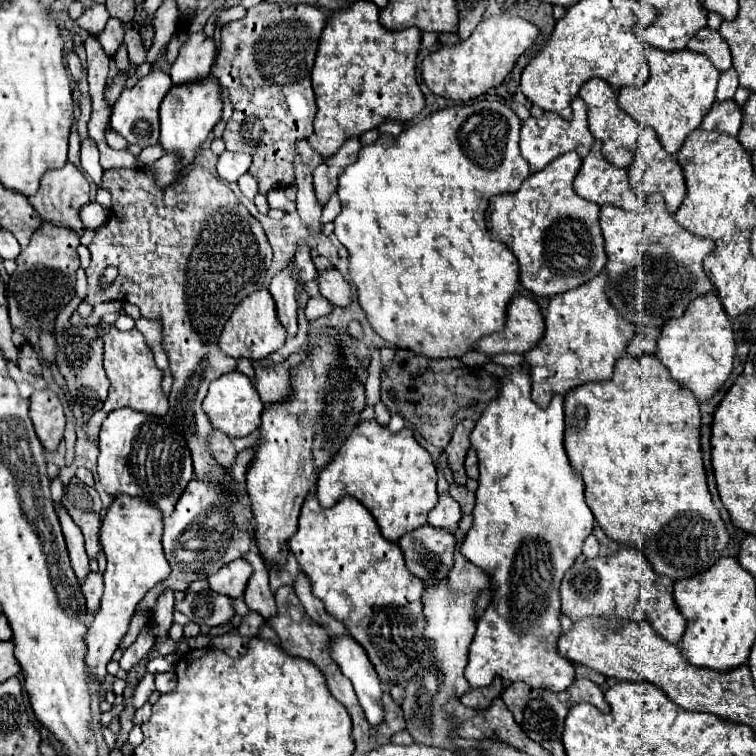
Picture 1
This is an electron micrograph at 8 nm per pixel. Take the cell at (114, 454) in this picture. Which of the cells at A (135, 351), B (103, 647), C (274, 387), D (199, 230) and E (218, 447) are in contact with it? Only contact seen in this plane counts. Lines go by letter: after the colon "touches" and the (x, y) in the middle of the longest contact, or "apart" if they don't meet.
A: touches (138, 411)
B: touches (143, 500)
C: apart
D: touches (185, 442)
E: apart

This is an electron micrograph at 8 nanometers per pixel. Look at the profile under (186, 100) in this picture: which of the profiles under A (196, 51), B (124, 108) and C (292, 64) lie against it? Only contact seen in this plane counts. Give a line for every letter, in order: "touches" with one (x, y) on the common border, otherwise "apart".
A: touches (192, 82)
B: touches (158, 113)
C: touches (218, 83)

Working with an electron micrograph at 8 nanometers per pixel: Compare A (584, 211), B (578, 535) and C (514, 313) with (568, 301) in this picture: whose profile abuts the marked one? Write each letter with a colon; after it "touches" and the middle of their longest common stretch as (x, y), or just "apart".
A: touches (576, 286)
B: touches (530, 389)
C: touches (541, 337)

